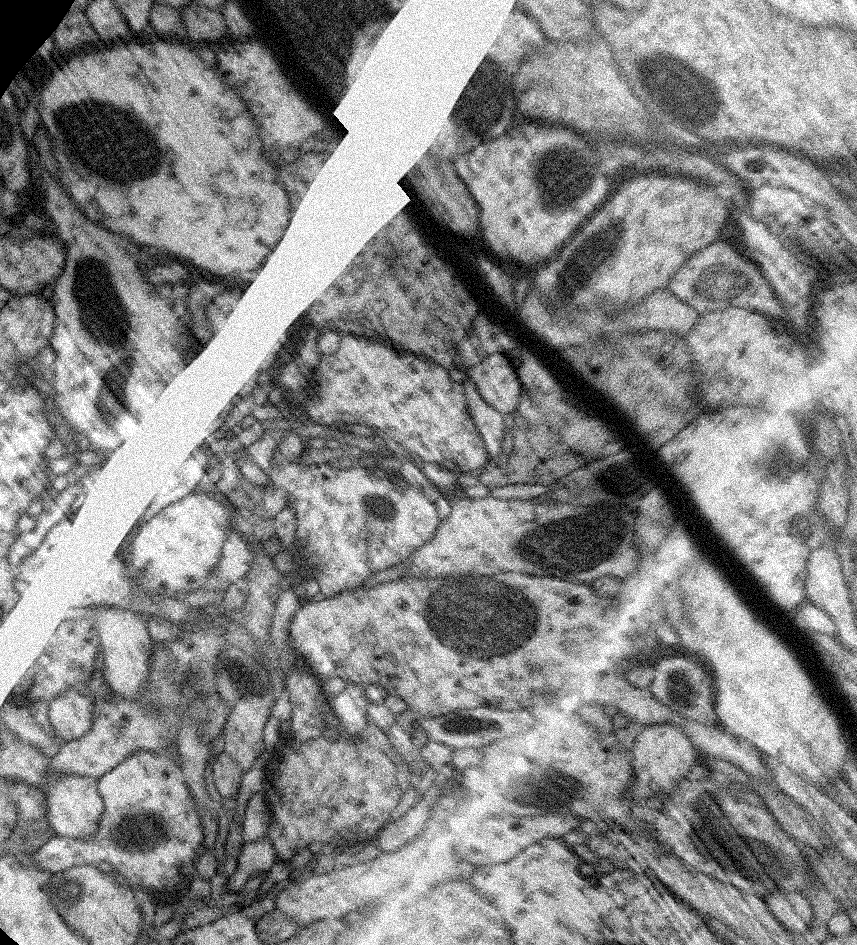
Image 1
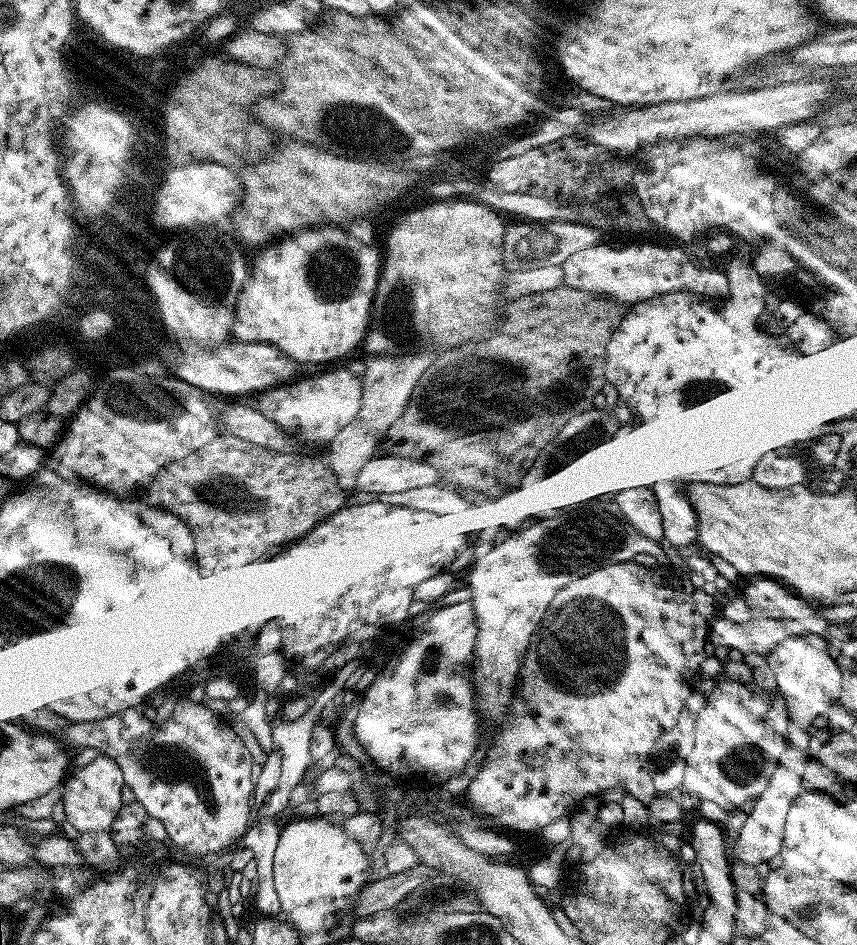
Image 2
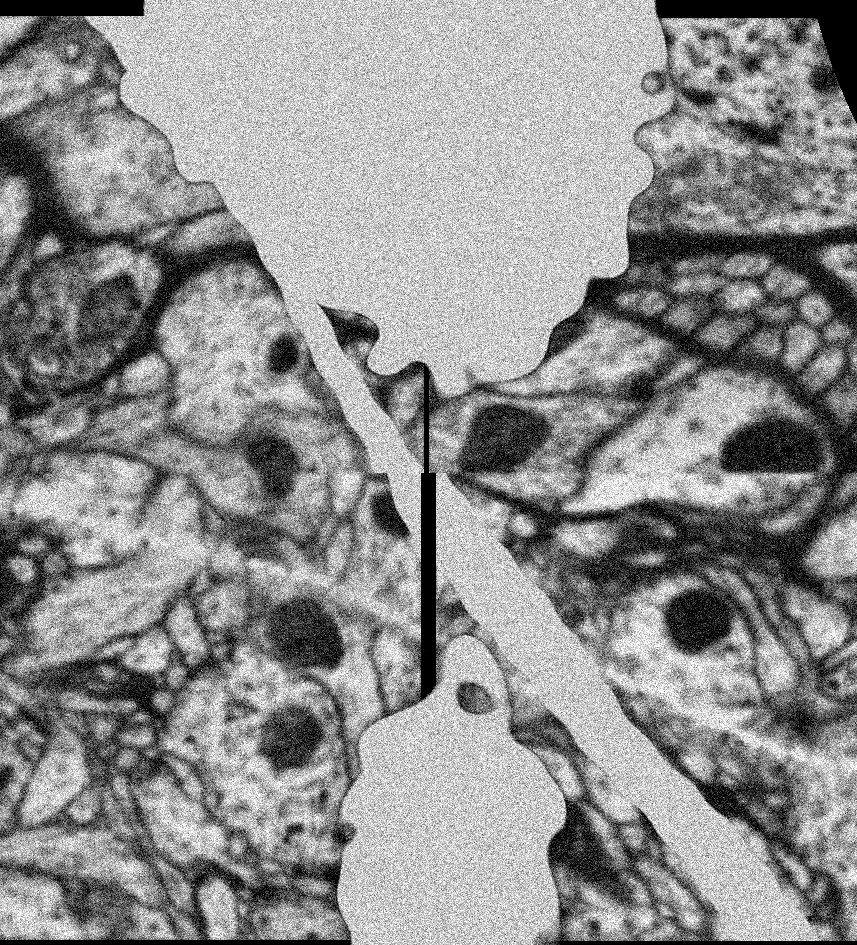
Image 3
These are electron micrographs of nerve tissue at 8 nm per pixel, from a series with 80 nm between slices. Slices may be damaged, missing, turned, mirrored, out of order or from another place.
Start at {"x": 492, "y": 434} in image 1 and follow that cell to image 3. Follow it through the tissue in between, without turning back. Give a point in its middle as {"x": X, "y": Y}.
{"x": 337, "y": 556}

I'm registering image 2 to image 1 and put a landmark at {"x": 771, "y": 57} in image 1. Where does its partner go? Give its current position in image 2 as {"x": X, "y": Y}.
{"x": 388, "y": 55}

